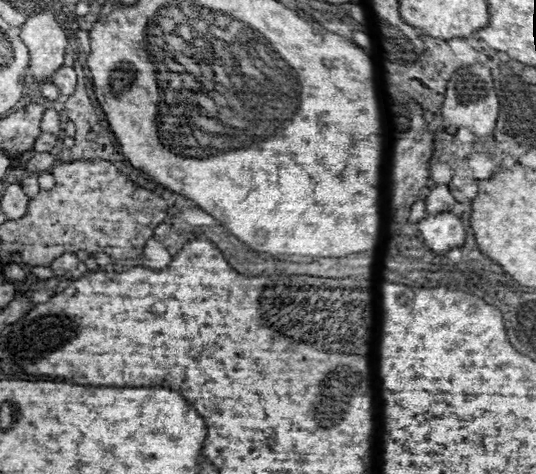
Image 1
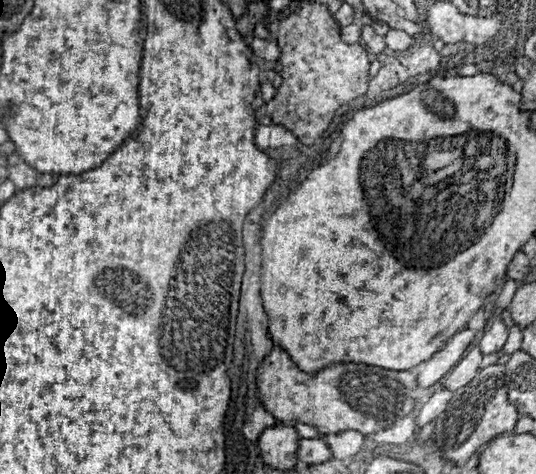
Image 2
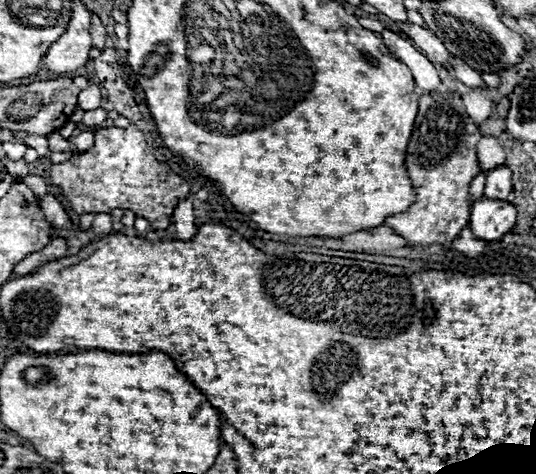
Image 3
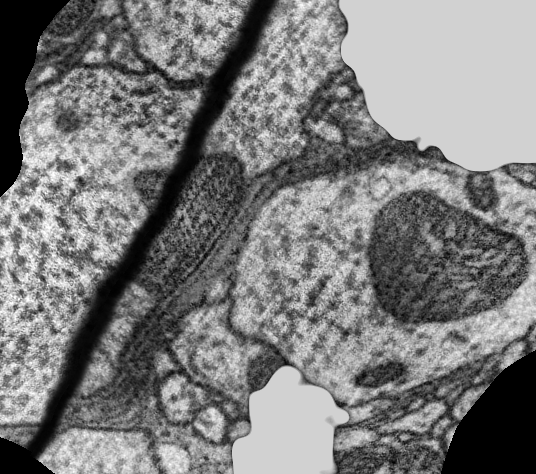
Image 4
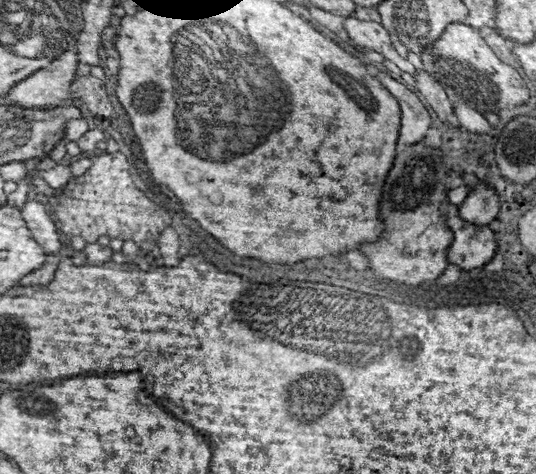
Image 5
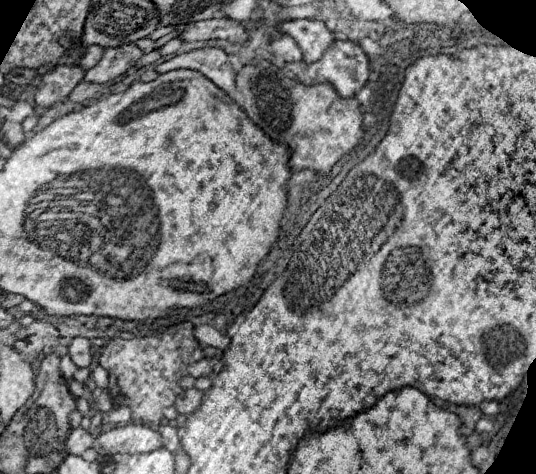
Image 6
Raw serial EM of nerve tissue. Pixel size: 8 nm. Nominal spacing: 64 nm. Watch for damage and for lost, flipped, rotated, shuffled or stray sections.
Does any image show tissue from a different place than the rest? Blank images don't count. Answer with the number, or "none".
none

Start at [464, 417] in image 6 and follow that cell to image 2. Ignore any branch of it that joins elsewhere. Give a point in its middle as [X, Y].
[22, 177]

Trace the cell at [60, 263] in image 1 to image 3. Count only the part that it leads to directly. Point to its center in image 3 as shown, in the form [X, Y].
[102, 225]

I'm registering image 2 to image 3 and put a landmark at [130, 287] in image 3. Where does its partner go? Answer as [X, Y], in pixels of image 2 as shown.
[208, 84]

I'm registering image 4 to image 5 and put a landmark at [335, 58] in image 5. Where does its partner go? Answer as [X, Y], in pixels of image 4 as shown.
[419, 374]

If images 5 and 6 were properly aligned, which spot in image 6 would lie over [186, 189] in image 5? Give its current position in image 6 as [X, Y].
[168, 296]

